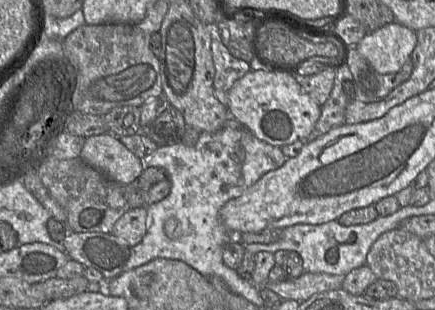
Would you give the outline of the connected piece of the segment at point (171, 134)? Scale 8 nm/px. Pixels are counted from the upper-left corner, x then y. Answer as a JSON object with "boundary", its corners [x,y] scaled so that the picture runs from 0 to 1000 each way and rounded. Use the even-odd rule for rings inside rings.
{"boundary":[[[389,339],[345,403],[322,406],[315,432],[340,439],[361,471],[386,471],[416,458],[428,410],[418,365]]]}

